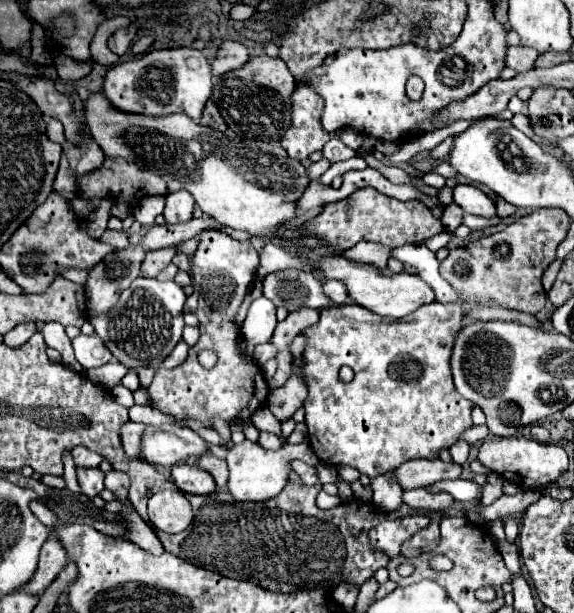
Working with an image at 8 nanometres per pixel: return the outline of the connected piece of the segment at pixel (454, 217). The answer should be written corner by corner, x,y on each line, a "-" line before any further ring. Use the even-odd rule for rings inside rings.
451,203
445,207
443,211
443,223
449,231
455,231
459,225
461,225
461,219
463,219
463,209
457,205
457,203

